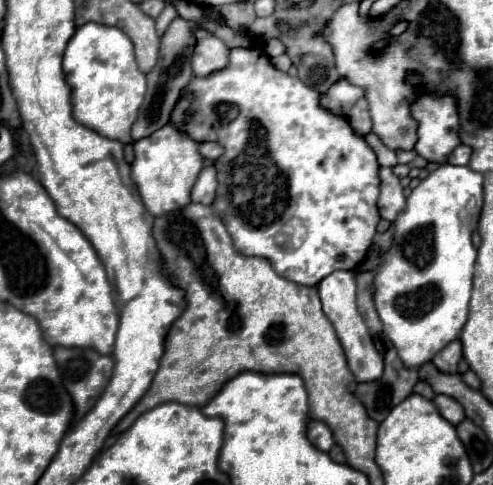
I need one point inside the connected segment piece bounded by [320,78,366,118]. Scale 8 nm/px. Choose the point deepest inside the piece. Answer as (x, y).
(341, 96)

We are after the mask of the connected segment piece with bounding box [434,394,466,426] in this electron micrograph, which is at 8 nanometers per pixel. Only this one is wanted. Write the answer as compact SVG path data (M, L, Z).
M438 394L438 396L434 398L434 404L436 404L438 412L440 412L450 424L454 424L454 426L458 426L458 424L466 418L466 416L464 416L464 408L462 408L454 398L448 398L448 396Z

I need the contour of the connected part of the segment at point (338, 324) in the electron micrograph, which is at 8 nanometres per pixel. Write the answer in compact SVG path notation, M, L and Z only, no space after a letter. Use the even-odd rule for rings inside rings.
M336 270L332 274L328 274L326 278L322 278L316 286L320 302L322 302L322 310L328 316L328 320L332 322L340 344L346 352L348 358L348 366L356 378L356 382L374 382L382 376L384 370L384 362L382 362L382 354L376 350L372 336L368 334L368 328L360 316L360 312L356 310L356 278L354 272L350 270Z

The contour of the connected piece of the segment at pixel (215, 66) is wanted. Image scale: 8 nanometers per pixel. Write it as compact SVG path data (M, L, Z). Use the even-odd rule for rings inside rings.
M198 30L196 38L198 38L198 44L192 56L194 74L198 78L204 78L218 70L224 70L228 66L230 48L220 38L208 34L206 30Z

